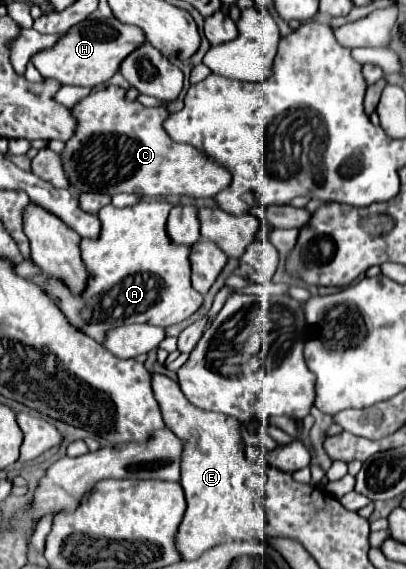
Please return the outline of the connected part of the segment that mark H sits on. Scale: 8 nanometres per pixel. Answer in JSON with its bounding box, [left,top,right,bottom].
[30,18,146,88]

